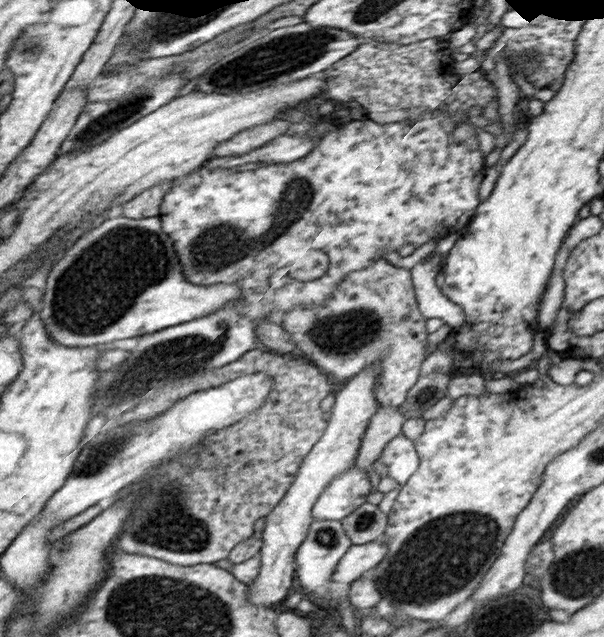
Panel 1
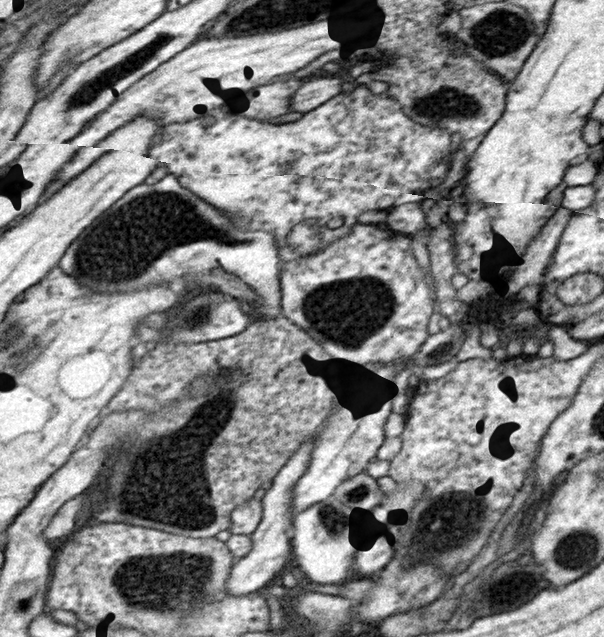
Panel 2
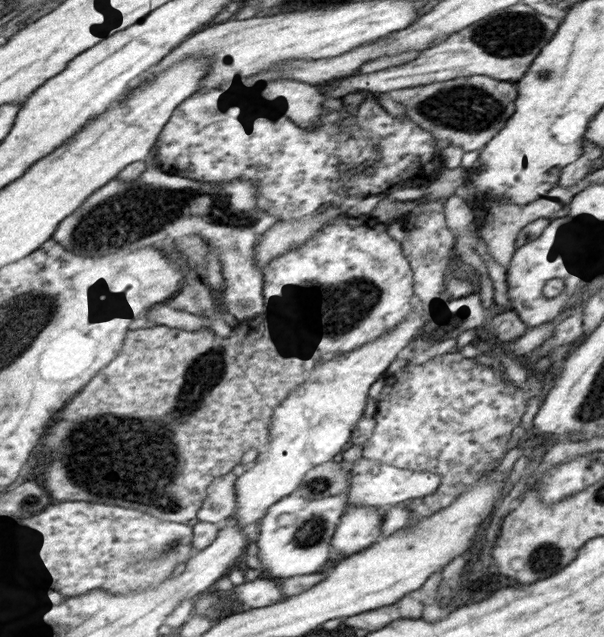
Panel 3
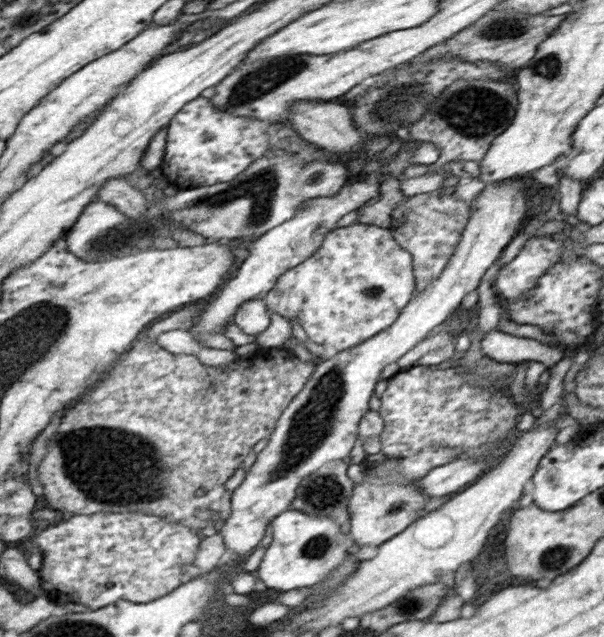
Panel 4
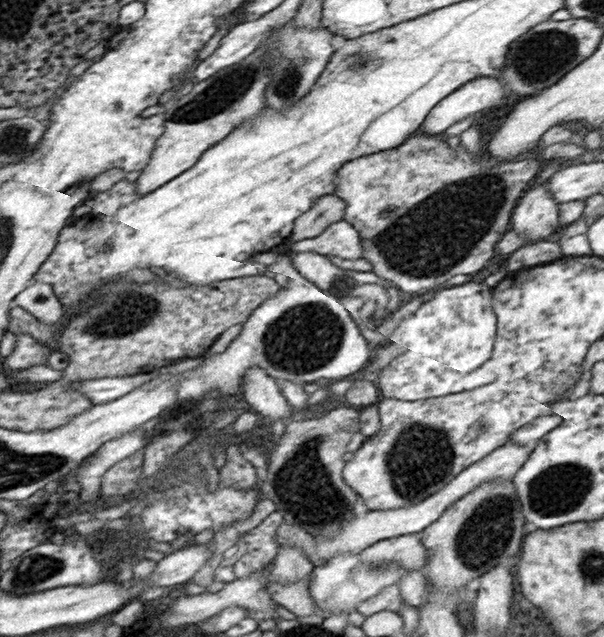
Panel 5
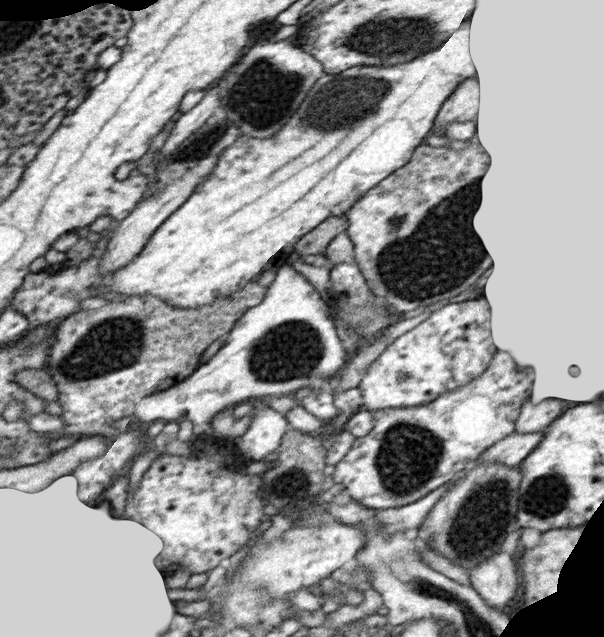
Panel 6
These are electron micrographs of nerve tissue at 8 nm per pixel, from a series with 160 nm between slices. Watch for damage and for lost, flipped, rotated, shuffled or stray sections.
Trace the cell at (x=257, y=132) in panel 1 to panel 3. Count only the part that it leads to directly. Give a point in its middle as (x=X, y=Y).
(x=302, y=103)

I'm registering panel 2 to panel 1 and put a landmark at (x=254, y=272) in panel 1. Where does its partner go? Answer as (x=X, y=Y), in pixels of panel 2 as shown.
(x=273, y=231)

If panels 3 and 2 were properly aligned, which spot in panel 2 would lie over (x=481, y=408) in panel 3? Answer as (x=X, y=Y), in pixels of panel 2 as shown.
(x=502, y=408)

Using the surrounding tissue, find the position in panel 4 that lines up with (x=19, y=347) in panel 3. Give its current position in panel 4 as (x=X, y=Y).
(x=29, y=366)

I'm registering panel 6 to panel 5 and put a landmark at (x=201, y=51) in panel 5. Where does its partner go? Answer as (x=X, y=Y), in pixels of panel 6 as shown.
(x=186, y=96)

